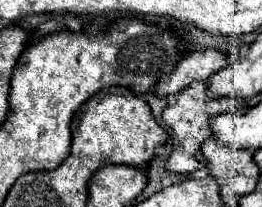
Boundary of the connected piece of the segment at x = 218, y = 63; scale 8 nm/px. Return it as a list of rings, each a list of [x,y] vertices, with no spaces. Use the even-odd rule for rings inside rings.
[[[211,48],[193,52],[193,54],[185,56],[169,76],[165,76],[157,82],[155,94],[157,96],[177,94],[195,80],[209,80],[209,76],[213,76],[215,72],[225,68],[229,64],[229,60],[231,58],[227,54],[223,54],[219,50],[211,50]]]

